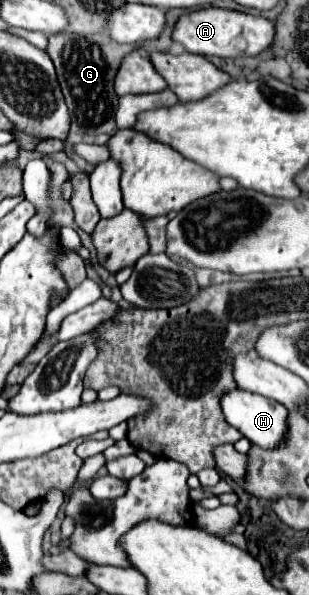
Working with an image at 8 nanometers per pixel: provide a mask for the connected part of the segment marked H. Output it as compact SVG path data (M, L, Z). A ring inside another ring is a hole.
M235 387L235 389L223 393L221 409L223 409L225 421L231 427L241 431L251 443L261 445L263 449L277 447L283 441L283 437L285 437L285 431L287 431L287 409L281 403L277 403L277 401L273 401L269 397L263 397L259 393L251 393L251 391Z

